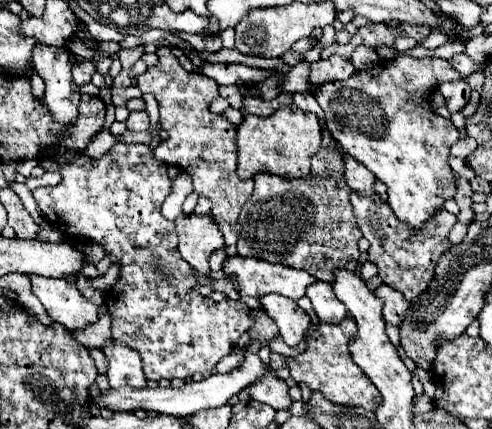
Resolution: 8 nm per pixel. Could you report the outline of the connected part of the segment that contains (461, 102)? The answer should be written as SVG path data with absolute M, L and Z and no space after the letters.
M459 80L459 82L441 84L439 92L443 94L443 98L447 102L447 110L453 114L453 112L459 112L465 106L465 102L467 102L467 98L471 94L471 88L467 86L465 80Z

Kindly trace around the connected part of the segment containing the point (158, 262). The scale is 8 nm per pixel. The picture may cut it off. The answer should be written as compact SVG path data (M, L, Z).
M115 142L107 154L89 158L81 150L55 144L47 146L39 158L57 160L61 164L59 174L63 178L57 186L37 188L33 192L41 212L51 214L51 218L47 216L47 222L65 236L75 238L77 234L79 238L99 242L105 254L111 256L113 264L119 266L119 280L107 292L105 306L113 320L113 338L141 354L145 376L151 380L183 378L183 364L205 364L205 368L211 370L223 356L231 354L239 336L249 332L253 324L253 310L241 300L213 302L195 290L199 284L197 276L177 252L175 224L161 214L161 204L171 192L171 180L167 176L169 166L153 156L153 148L143 142Z

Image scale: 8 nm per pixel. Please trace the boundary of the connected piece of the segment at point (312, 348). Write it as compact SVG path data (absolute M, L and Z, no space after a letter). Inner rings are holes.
M347 316L341 324L323 322L319 328L311 326L305 338L309 344L307 352L295 356L289 364L283 362L283 366L289 368L289 374L297 384L307 384L311 392L321 392L333 404L359 406L375 412L377 406L381 404L381 394L373 386L373 382L367 380L363 370L359 370L359 366L351 360L349 352L349 342L355 338L355 330L357 324L351 320L351 316Z

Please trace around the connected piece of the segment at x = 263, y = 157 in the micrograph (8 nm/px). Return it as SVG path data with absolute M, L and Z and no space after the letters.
M281 106L267 118L247 114L237 126L237 146L237 174L241 180L253 178L259 172L271 172L285 178L307 178L311 174L311 156L321 148L321 126L315 114L303 112L297 106Z

